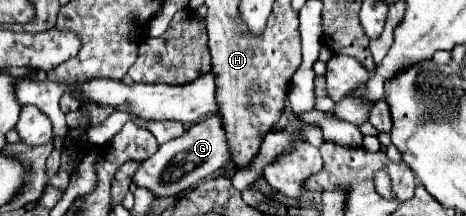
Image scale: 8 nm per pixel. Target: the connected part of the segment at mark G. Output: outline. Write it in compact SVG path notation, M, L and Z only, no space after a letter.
M213 114L211 118L193 124L183 136L169 140L159 146L159 150L139 164L137 172L133 174L133 182L139 188L147 188L149 192L155 192L155 196L173 196L183 190L195 188L205 178L215 176L225 164L229 162L229 146L225 140L225 128L219 114Z

